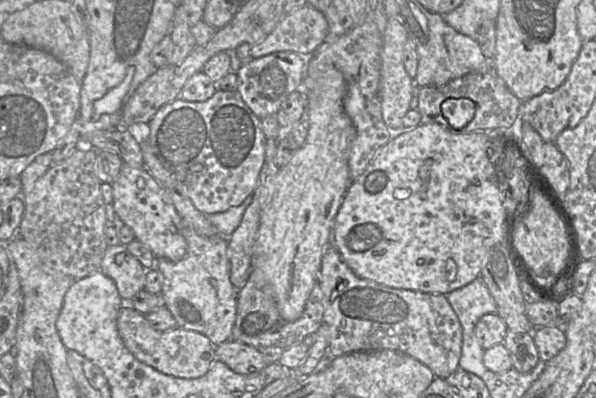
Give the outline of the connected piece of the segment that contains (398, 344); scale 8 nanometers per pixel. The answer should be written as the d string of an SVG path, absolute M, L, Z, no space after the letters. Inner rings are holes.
M333 243L329 244L324 251L321 268L318 273L318 282L323 292L323 306L324 306L323 323L325 323L330 329L329 351L333 357L342 356L344 354L348 354L351 352L390 349L404 353L406 355L409 355L417 359L418 361L426 365L428 368L430 368L437 378L446 379L454 371L459 369L459 360L460 360L461 348L462 348L462 327L445 295L424 293L421 291L413 291L406 289L395 289L384 286L372 280L360 278L344 262L339 251L337 250L337 248Z

